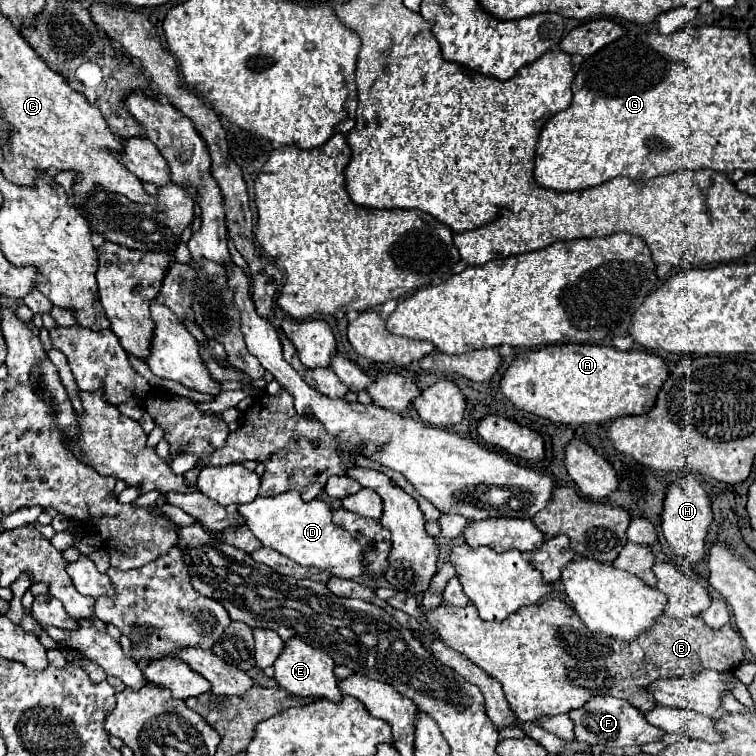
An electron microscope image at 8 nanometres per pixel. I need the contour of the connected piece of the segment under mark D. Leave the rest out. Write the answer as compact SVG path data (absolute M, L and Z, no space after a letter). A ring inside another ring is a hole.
M296 492L256 496L250 504L238 506L238 514L264 546L274 548L300 566L316 566L336 578L356 578L364 572L360 544L348 534L348 530L332 522L332 508L324 500L314 498L312 502L304 502Z

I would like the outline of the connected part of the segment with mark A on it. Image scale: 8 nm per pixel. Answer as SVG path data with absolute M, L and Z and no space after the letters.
M552 344L536 350L526 350L516 354L508 370L500 380L502 394L518 408L540 418L558 424L590 424L590 422L610 422L618 416L646 414L654 406L654 398L668 376L664 360L656 354L642 350L614 350L610 346L598 344Z

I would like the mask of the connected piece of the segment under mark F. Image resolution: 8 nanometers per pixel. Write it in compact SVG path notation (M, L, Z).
M596 696L592 698L584 710L572 710L568 712L568 718L574 722L574 732L576 740L584 742L588 746L602 744L602 746L642 746L646 742L656 742L664 736L662 730L654 728L652 724L646 722L644 714L636 710L628 700L614 698L614 696Z

